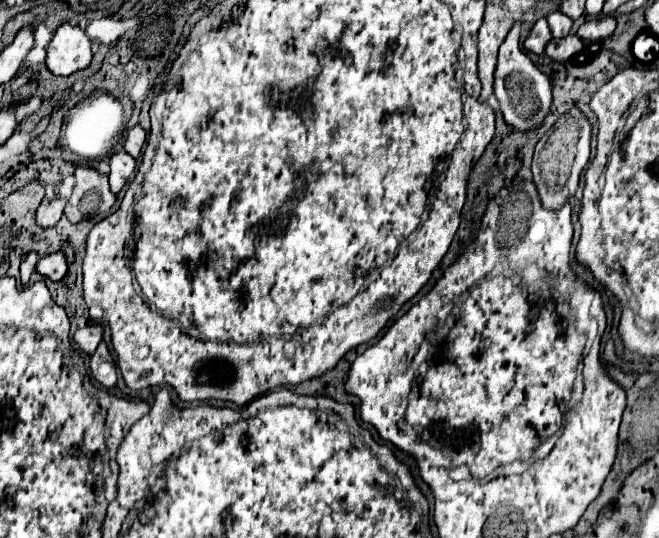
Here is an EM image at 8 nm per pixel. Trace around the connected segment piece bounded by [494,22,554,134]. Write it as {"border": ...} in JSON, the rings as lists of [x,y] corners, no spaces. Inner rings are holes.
{"border":[[[520,22],[514,24],[514,28],[508,32],[504,44],[500,46],[498,54],[498,66],[496,66],[496,80],[494,80],[494,94],[500,100],[500,110],[504,114],[504,120],[508,126],[516,128],[516,132],[528,134],[532,130],[538,130],[550,112],[552,106],[552,76],[540,72],[534,62],[526,56],[526,52],[520,46]],[[534,88],[548,88],[548,100],[542,98]]]}

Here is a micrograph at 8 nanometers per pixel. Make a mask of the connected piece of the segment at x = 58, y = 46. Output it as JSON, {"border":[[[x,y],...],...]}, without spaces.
{"border":[[[62,24],[46,48],[46,66],[56,76],[70,76],[92,60],[92,42],[80,26]]]}

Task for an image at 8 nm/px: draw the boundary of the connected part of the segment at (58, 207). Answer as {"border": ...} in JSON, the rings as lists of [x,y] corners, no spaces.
{"border":[[[44,198],[42,204],[40,204],[40,208],[36,210],[38,224],[44,226],[44,228],[54,226],[62,218],[62,214],[64,214],[64,204],[66,204],[64,198],[52,198],[52,200]]]}

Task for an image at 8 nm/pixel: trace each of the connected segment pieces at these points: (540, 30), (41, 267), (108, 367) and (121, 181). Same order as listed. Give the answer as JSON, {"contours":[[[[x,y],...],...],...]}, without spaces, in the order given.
{"contours":[[[[540,18],[540,20],[534,24],[530,36],[524,40],[524,48],[530,50],[530,52],[534,52],[534,54],[542,54],[544,48],[546,48],[546,44],[548,44],[550,40],[552,40],[552,32],[550,32],[550,28],[548,28],[548,22],[546,22],[546,18]]],[[[54,252],[54,254],[48,254],[48,256],[40,258],[36,270],[38,270],[42,276],[48,276],[48,278],[54,280],[54,282],[62,280],[62,278],[68,274],[68,262],[66,262],[64,252]]],[[[100,342],[100,346],[96,348],[96,352],[92,354],[90,368],[92,368],[94,378],[96,378],[102,386],[110,388],[110,386],[116,384],[116,380],[118,380],[116,362],[114,362],[114,358],[112,358],[112,354],[110,354],[106,342]]],[[[122,150],[122,152],[112,154],[112,158],[110,158],[110,174],[108,174],[112,192],[118,194],[126,186],[126,182],[134,174],[134,170],[136,170],[136,160],[132,156],[128,156],[128,152]]]]}

